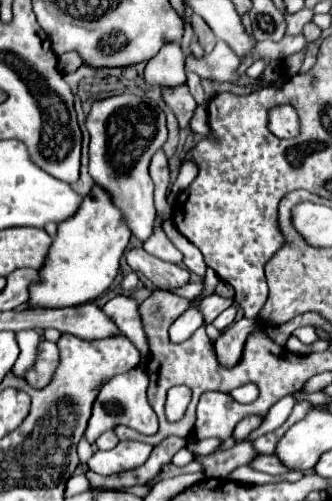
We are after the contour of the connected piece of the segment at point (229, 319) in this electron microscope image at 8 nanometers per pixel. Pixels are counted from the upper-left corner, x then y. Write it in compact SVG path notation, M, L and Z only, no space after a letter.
M230 306L230 308L228 308L228 310L224 310L224 312L222 312L222 314L220 314L212 324L218 330L226 330L234 320L236 320L236 306Z

